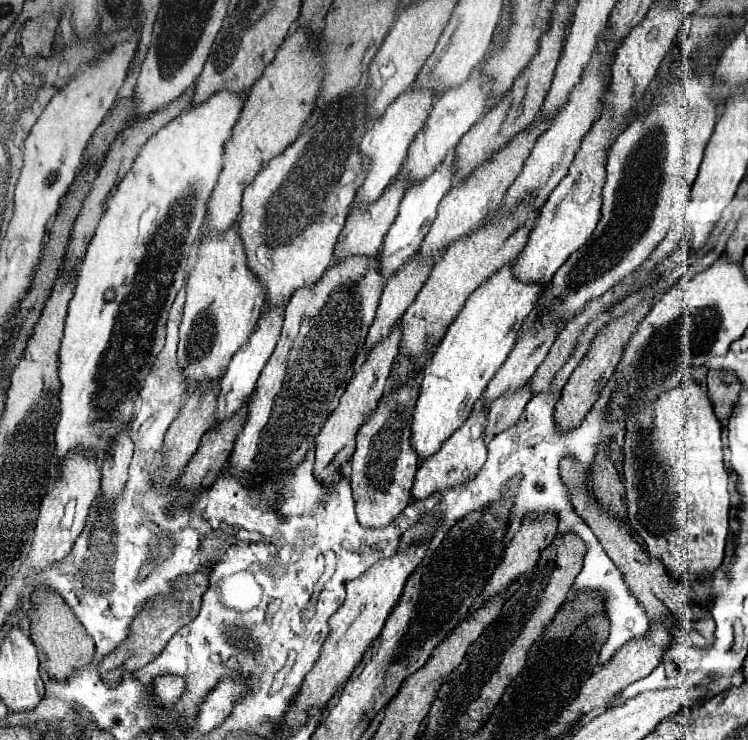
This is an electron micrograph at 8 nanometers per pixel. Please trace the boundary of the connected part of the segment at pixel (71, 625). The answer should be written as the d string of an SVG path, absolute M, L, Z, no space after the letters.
M40 589L32 597L30 617L32 617L30 637L32 637L34 645L38 647L40 667L42 667L42 671L46 671L48 677L68 679L74 669L86 667L86 663L90 663L90 659L94 659L94 651L96 651L94 641L80 627L78 619L70 611L70 607L64 603L64 599L60 599L60 595Z

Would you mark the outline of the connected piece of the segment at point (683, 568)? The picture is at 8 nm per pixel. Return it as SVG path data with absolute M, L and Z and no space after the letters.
M686 379L680 387L660 393L660 397L644 409L634 407L632 417L626 423L624 439L624 483L628 497L628 521L632 529L644 539L650 557L662 561L666 571L674 575L676 583L684 583L684 577L692 573L696 579L710 579L712 571L722 565L730 533L730 471L724 463L724 449L712 403L706 391L692 379Z

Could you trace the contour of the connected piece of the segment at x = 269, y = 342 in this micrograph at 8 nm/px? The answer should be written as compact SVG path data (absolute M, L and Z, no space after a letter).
M282 309L262 313L262 317L258 319L258 325L256 325L254 333L250 335L248 343L232 357L232 361L228 365L228 371L224 373L224 377L220 381L222 391L218 393L218 407L216 407L216 419L214 419L216 423L222 423L222 419L230 419L230 415L234 415L234 411L238 411L238 407L244 407L246 401L250 399L250 395L254 393L258 375L262 373L262 367L268 363L268 359L270 359L270 355L276 347L276 341L280 337L282 319L284 319Z

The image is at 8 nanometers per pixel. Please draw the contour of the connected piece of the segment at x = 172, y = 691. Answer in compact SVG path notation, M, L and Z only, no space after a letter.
M166 675L166 677L158 677L158 679L154 681L156 701L164 703L166 707L170 707L182 693L184 693L184 681L182 681L180 677Z

